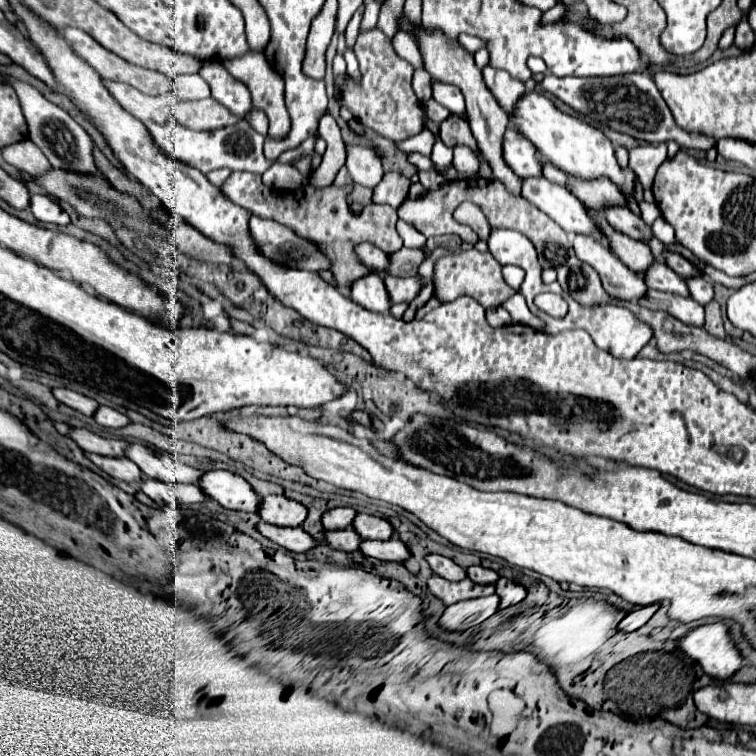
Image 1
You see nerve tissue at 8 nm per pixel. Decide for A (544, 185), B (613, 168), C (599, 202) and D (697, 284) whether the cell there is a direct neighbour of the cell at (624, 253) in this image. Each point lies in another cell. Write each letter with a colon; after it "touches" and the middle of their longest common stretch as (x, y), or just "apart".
A: touches (598, 226)
B: apart
C: touches (595, 211)
D: apart

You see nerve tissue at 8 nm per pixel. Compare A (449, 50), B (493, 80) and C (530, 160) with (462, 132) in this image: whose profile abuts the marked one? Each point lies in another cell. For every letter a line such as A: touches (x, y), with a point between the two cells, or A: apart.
A: touches (474, 139)
B: apart
C: apart

